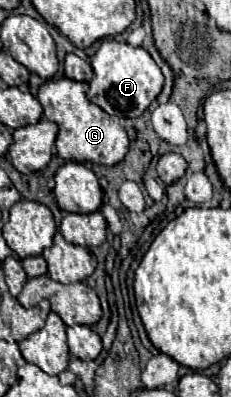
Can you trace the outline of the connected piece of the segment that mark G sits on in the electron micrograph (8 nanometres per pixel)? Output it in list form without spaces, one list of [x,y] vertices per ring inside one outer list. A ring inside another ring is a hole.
[[[66,77],[50,79],[38,89],[38,101],[44,109],[44,117],[60,127],[56,137],[56,151],[66,161],[116,165],[128,153],[128,135],[118,117],[110,117],[86,97],[86,89],[88,83],[78,83]]]

